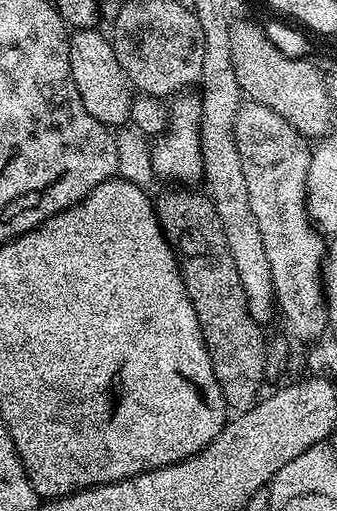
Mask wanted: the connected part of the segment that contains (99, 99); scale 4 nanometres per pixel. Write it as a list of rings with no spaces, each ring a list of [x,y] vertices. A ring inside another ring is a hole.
[[[97,27],[73,29],[68,34],[71,79],[75,79],[75,87],[79,91],[79,99],[83,99],[83,107],[87,107],[87,115],[106,127],[121,127],[129,121],[131,89],[121,72],[119,59],[115,59],[112,40],[99,30]]]

